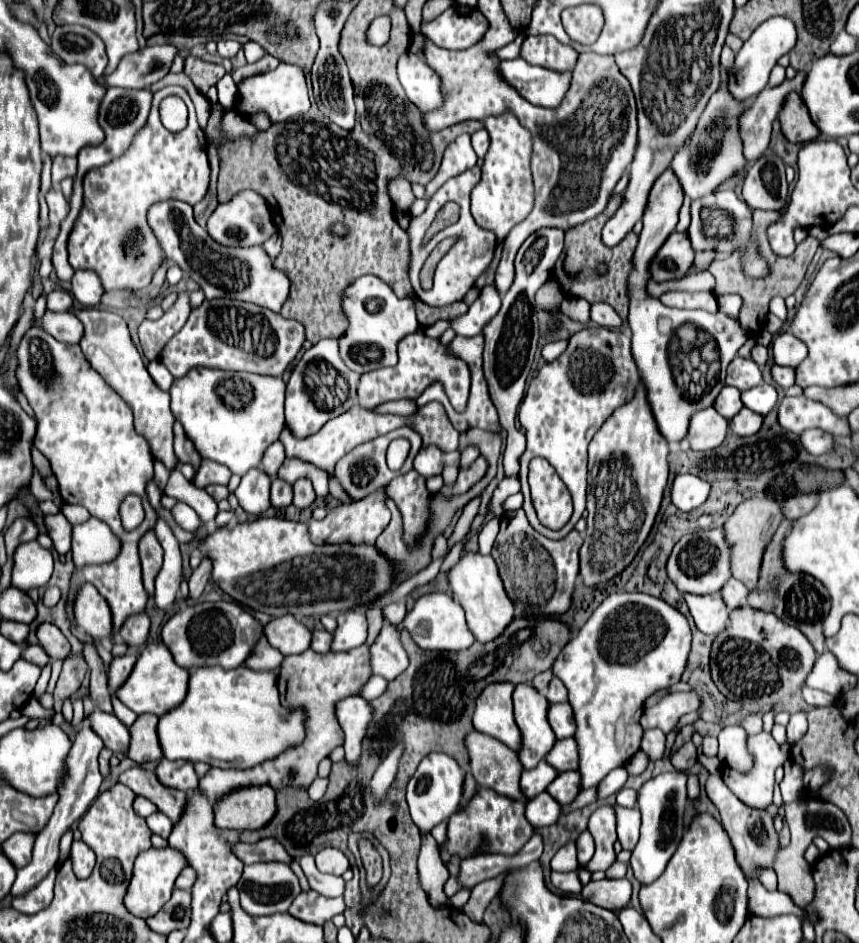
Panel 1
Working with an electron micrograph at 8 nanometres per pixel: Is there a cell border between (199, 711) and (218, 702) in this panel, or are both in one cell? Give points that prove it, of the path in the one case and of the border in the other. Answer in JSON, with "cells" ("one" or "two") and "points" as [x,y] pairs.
{"cells":"one","points":[[207,702]]}

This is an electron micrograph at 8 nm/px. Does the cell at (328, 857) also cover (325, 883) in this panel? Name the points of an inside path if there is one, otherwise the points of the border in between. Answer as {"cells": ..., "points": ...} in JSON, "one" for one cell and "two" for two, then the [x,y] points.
{"cells":"two","points":[[314,855],[316,867],[321,872],[324,872],[325,874],[332,874],[335,876],[342,876]]}

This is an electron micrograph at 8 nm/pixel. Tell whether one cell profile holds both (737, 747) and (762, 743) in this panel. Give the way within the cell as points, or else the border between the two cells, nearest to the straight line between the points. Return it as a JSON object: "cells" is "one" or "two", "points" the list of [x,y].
{"cells":"two","points":[[724,765],[732,767],[736,771],[740,771],[743,774],[748,774],[752,770],[753,757],[752,754],[748,751],[748,739],[750,737]]}

